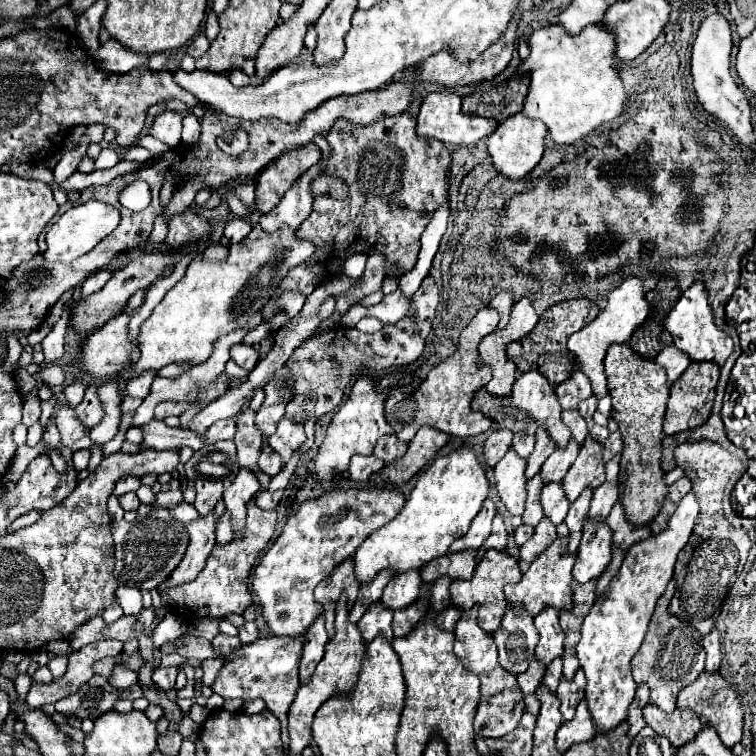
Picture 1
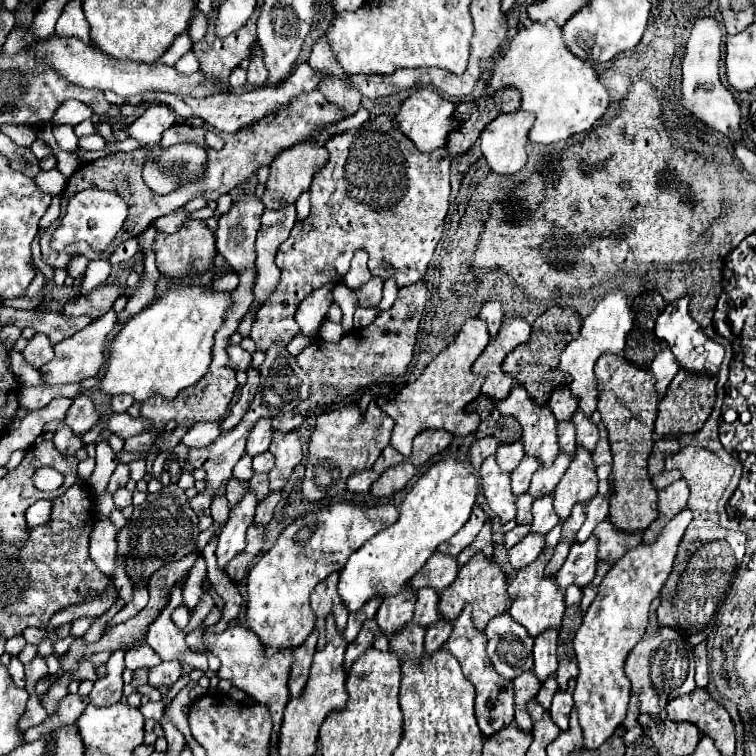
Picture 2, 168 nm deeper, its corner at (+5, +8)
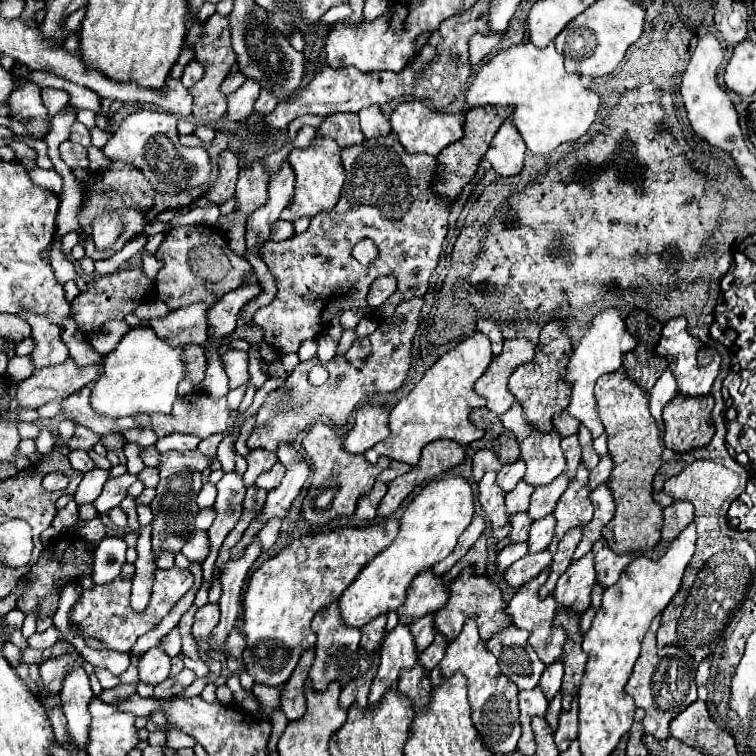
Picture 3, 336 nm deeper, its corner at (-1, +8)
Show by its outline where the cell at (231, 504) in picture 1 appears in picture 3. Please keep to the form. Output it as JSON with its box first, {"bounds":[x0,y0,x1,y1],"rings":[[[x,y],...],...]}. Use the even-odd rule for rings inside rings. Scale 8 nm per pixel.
{"bounds":[214,536,262,642],"rings":[[[258,536],[252,538],[250,546],[244,548],[242,556],[236,560],[228,560],[220,572],[220,584],[222,584],[222,596],[220,596],[220,622],[214,628],[214,642],[224,642],[228,632],[232,630],[238,610],[240,610],[240,602],[242,602],[242,586],[246,582],[248,570],[252,568],[254,560],[262,554],[262,544],[258,540]]]}

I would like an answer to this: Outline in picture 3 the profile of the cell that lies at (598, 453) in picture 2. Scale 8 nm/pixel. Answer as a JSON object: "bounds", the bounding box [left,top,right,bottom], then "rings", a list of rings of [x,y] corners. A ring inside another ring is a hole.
{"bounds":[590,454,614,490],"rings":[[[604,454],[604,456],[600,458],[600,464],[590,472],[590,488],[592,488],[592,490],[594,490],[598,484],[602,484],[602,482],[608,480],[608,476],[610,476],[610,472],[612,472],[612,466],[614,466],[612,456],[610,456],[610,454]]]}

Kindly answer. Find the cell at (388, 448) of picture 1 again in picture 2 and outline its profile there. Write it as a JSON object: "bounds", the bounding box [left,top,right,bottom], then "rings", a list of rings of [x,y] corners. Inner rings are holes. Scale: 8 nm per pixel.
{"bounds":[372,446,404,472],"rings":[[[386,446],[384,448],[384,452],[382,452],[382,456],[376,460],[376,464],[372,466],[376,472],[384,472],[386,468],[390,468],[390,466],[396,466],[396,464],[400,464],[404,460],[404,456],[400,454],[400,452],[396,452],[392,446]]]}

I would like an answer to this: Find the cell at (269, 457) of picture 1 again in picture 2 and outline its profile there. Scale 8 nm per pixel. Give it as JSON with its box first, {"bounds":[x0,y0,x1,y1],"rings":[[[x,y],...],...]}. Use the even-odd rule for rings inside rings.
{"bounds":[252,452,274,474],"rings":[[[270,452],[258,454],[258,456],[254,456],[254,460],[252,460],[254,472],[266,472],[266,474],[268,474],[268,472],[272,470],[272,466],[274,466],[274,458],[272,458]]]}

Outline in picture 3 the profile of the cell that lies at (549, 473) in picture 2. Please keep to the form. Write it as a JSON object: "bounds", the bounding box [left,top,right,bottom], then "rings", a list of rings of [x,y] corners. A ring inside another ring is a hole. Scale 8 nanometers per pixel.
{"bounds":[528,474,568,520],"rings":[[[560,474],[554,482],[550,482],[546,486],[538,486],[532,494],[530,508],[528,508],[530,518],[538,520],[538,518],[544,518],[546,514],[552,514],[558,498],[564,494],[566,486],[568,486],[568,476],[566,474]]]}

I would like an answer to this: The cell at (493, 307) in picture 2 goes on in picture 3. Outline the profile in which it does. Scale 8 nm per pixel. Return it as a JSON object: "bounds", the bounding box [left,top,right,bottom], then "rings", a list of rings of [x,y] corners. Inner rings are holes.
{"bounds":[478,318,504,354],"rings":[[[492,318],[478,320],[478,330],[480,330],[480,332],[486,332],[486,336],[488,336],[490,342],[492,342],[492,352],[494,352],[494,354],[500,354],[502,342],[504,342],[500,322],[498,322],[498,320],[492,320]]]}

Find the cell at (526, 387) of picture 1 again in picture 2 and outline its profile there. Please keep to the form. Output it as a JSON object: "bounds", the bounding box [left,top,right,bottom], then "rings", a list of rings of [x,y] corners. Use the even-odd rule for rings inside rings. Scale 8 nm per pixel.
{"bounds":[498,386,560,466],"rings":[[[514,386],[510,396],[498,404],[502,416],[512,416],[522,426],[522,446],[526,456],[534,456],[542,466],[556,460],[560,446],[556,438],[556,420],[548,406],[536,406],[524,386]]]}

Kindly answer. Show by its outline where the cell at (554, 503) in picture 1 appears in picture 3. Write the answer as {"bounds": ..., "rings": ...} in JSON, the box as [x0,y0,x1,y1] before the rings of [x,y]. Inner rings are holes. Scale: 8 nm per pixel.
{"bounds":[528,514,556,552],"rings":[[[548,514],[548,516],[540,518],[540,520],[536,520],[534,526],[530,528],[530,538],[528,538],[530,552],[538,552],[538,550],[548,548],[548,544],[554,538],[554,528],[556,528],[554,514]]]}

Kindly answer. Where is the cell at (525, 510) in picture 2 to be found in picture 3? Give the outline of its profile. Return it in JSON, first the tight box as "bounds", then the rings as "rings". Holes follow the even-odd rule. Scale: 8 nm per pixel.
{"bounds":[510,512,532,542],"rings":[[[518,512],[514,514],[514,518],[510,518],[512,522],[512,532],[510,532],[510,540],[512,542],[526,542],[528,540],[528,530],[532,526],[532,518],[528,516],[528,512]]]}

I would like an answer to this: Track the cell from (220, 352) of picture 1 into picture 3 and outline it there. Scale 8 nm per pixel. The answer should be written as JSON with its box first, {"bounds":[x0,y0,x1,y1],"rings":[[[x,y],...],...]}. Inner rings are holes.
{"bounds":[270,220,294,242],"rings":[[[278,220],[278,222],[274,224],[274,230],[272,230],[272,234],[270,234],[270,240],[272,240],[272,242],[282,242],[282,240],[292,238],[292,236],[294,236],[294,224],[288,222],[288,220]]]}

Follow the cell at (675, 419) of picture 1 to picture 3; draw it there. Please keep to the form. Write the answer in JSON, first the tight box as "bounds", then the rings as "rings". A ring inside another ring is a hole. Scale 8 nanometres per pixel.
{"bounds":[662,394,714,452],"rings":[[[676,394],[662,412],[664,418],[664,446],[676,452],[706,446],[714,436],[712,422],[714,396],[690,398]]]}

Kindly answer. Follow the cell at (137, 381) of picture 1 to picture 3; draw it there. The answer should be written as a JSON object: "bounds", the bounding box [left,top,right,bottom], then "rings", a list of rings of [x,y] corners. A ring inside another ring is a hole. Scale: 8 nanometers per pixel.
{"bounds":[123,429,158,447],"rings":[[[142,429],[140,433],[123,433],[123,437],[128,442],[136,443],[142,447],[156,444],[158,440],[154,432],[150,429]]]}

